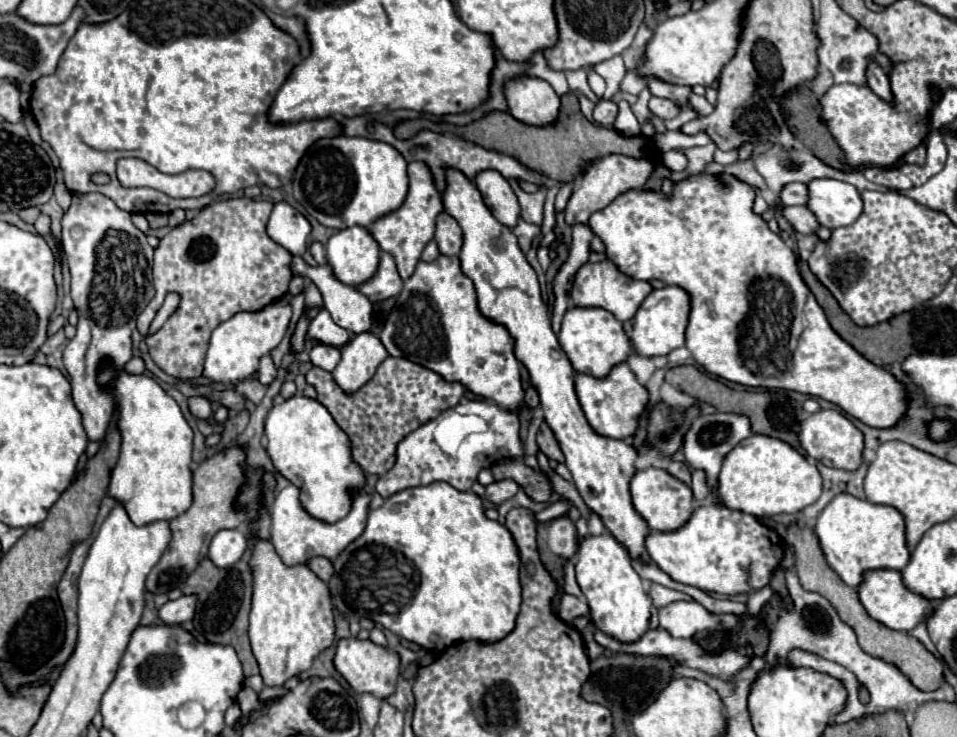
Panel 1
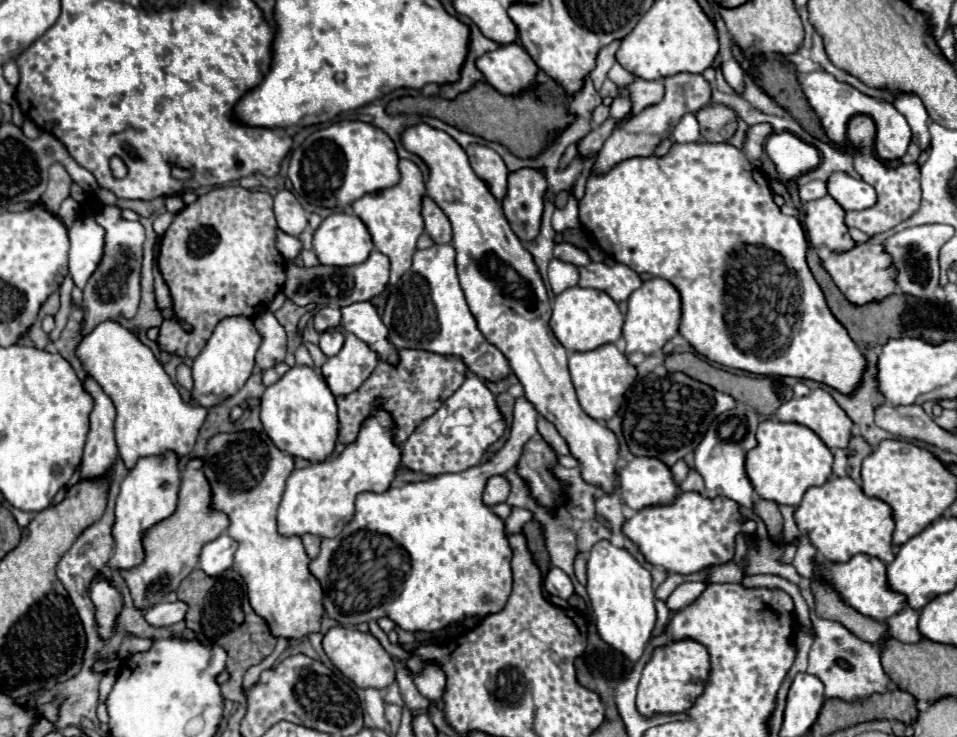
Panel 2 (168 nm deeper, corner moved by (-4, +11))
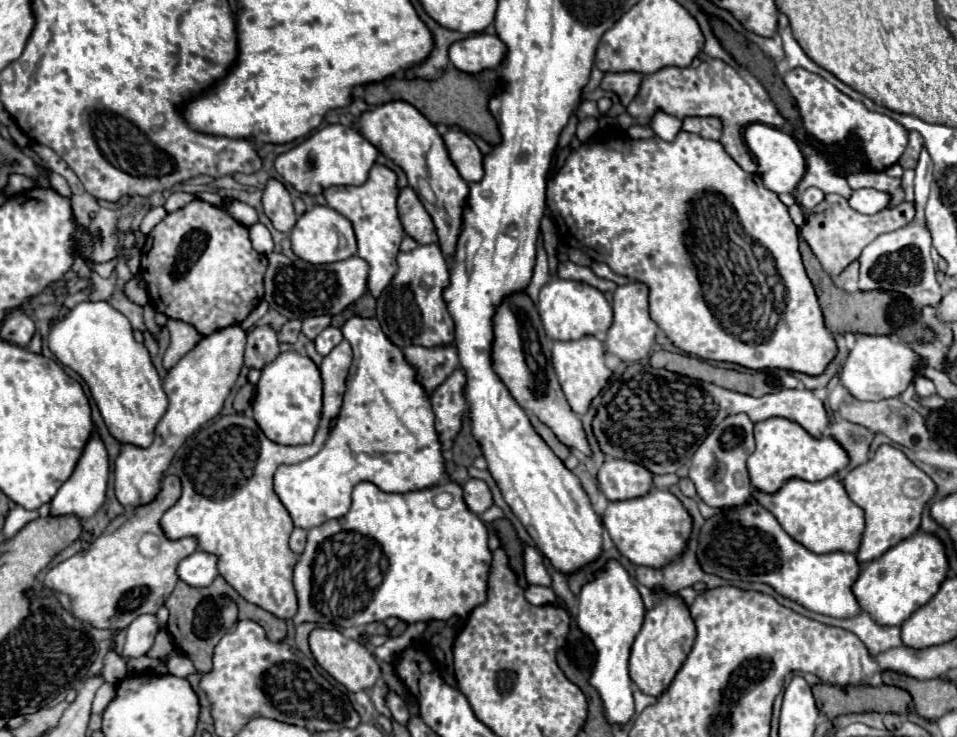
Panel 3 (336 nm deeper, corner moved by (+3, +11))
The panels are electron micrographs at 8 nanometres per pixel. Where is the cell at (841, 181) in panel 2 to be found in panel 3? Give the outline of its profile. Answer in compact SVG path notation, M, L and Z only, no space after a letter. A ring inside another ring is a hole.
M863 188L863 190L855 190L849 204L861 212L861 214L877 214L881 210L885 210L891 202L891 194L889 192L881 192L881 190L873 190L873 188Z

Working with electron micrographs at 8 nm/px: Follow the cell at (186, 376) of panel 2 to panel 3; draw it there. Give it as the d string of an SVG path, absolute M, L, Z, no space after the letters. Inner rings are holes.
M169 320L167 330L171 334L171 344L163 356L163 366L171 368L173 364L177 364L177 360L181 360L181 356L193 350L201 342L203 336L193 326L179 320Z

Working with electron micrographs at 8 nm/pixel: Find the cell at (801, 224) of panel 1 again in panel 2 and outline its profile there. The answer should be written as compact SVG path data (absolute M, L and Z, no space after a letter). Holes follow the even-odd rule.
M832 196L806 202L806 232L812 246L826 246L836 252L854 246L848 236L848 226L844 224L844 210Z

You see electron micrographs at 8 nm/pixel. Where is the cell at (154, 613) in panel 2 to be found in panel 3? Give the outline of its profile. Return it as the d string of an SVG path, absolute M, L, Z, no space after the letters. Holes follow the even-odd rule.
M139 616L137 620L133 620L133 624L127 628L125 634L125 646L123 646L123 660L131 660L131 658L139 658L143 654L149 652L149 648L153 646L155 634L159 632L157 620L155 616Z

